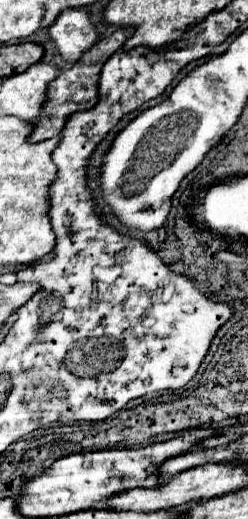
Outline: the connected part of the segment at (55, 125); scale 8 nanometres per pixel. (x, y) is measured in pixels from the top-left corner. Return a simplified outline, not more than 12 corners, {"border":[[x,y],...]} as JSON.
{"border":[[117,28],[49,86],[49,100],[29,136],[59,136],[67,118],[99,98],[103,64],[135,32]]}

